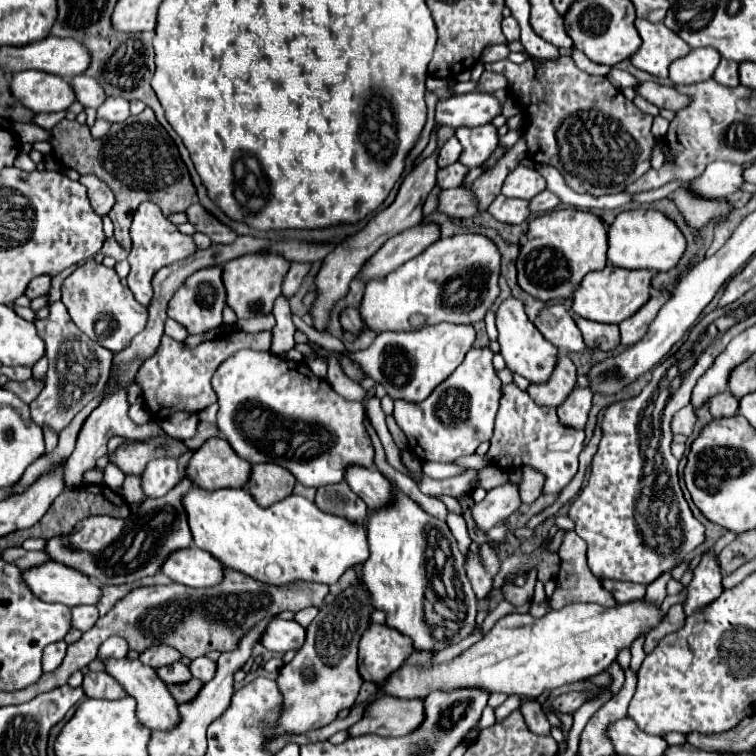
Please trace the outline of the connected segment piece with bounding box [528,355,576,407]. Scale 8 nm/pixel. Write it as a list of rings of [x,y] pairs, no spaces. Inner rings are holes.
[[[558,355],[558,363],[546,383],[530,383],[528,393],[538,405],[558,407],[576,383],[576,367],[568,355]]]

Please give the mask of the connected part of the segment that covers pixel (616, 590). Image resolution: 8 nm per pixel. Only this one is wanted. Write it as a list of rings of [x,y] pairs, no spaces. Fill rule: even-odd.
[[[602,581],[602,585],[614,595],[618,603],[630,603],[630,601],[642,601],[646,595],[646,585],[640,583],[626,583],[626,581]]]

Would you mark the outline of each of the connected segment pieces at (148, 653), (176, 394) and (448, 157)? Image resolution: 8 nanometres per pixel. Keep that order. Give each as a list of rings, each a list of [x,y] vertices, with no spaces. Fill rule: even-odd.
[[[154,645],[154,647],[148,647],[144,653],[140,653],[140,661],[144,665],[150,665],[150,667],[162,667],[162,665],[170,665],[174,661],[178,661],[182,655],[170,647],[170,645]]]
[[[238,329],[238,331],[232,331],[232,339],[218,337],[212,341],[202,341],[196,347],[188,347],[184,341],[174,341],[174,339],[168,339],[168,335],[164,335],[158,351],[152,355],[152,359],[146,359],[140,365],[138,375],[134,377],[136,385],[142,389],[144,403],[148,405],[152,417],[166,419],[178,411],[198,413],[206,409],[208,405],[216,403],[216,401],[210,401],[212,373],[224,359],[228,359],[232,353],[240,349],[256,349],[256,351],[270,349],[270,331],[246,333]]]
[[[450,137],[440,149],[438,149],[438,165],[440,167],[446,167],[450,163],[456,163],[458,161],[458,155],[462,151],[462,145],[456,137]]]

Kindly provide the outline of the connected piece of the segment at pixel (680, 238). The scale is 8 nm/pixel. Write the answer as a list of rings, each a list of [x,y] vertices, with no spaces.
[[[654,209],[622,211],[608,229],[608,261],[624,269],[650,269],[670,271],[678,265],[686,251],[686,237],[678,225],[664,213]]]

